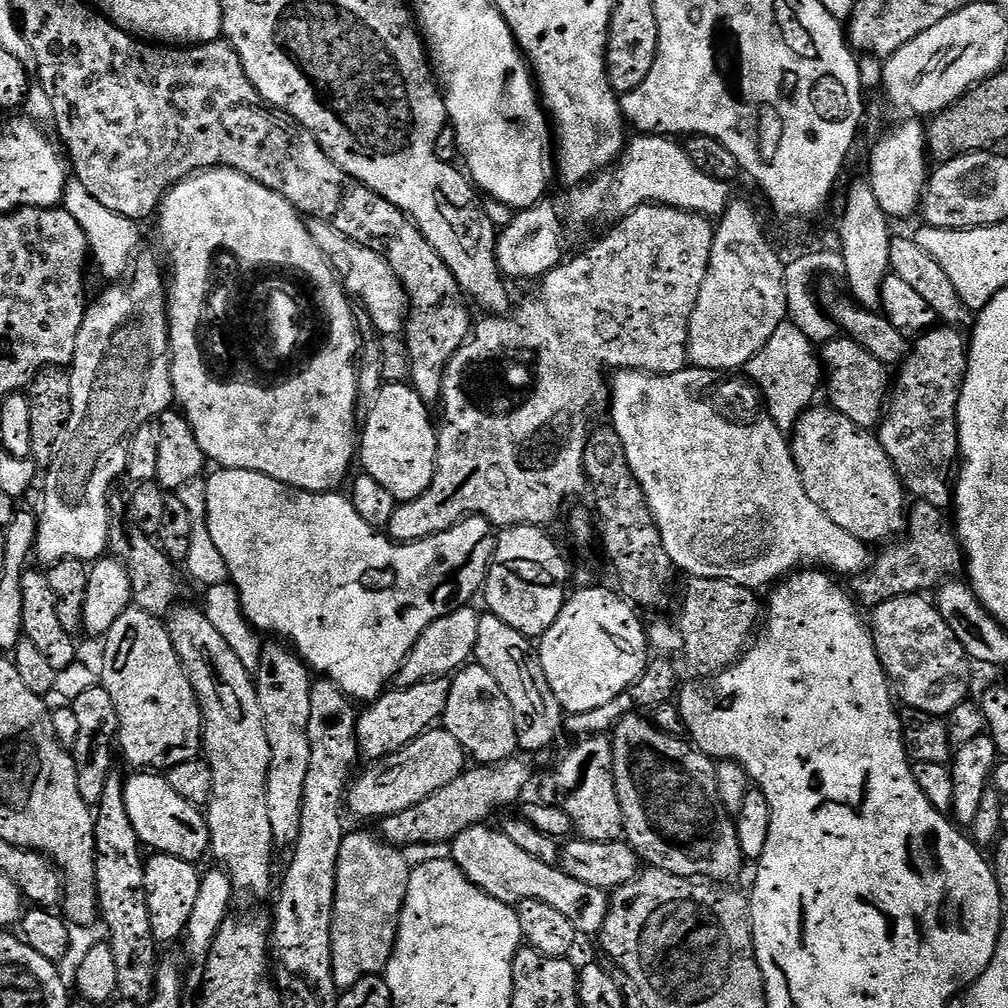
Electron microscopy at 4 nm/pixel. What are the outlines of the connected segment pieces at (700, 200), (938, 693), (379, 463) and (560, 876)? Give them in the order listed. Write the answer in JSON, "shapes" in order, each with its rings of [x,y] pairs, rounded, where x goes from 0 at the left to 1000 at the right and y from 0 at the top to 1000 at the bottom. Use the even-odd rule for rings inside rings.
{"shapes":[[[[635,133],[632,139],[624,138],[614,159],[602,172],[603,183],[583,181],[572,186],[571,210],[577,217],[586,214],[604,214],[604,219],[614,220],[639,202],[659,202],[663,206],[676,206],[691,210],[694,214],[713,216],[724,201],[723,184],[716,179],[696,173],[692,165],[683,156],[678,142],[661,135]]],[[[920,590],[892,591],[875,597],[864,608],[863,623],[869,647],[882,676],[898,694],[902,703],[934,712],[943,711],[955,694],[961,693],[965,656],[961,655],[954,637],[938,621],[935,609]]],[[[382,379],[375,391],[375,399],[371,399],[371,407],[360,414],[359,428],[355,433],[355,460],[358,460],[360,471],[371,474],[378,482],[391,490],[394,498],[410,496],[419,490],[429,480],[433,465],[433,438],[435,425],[429,422],[426,402],[412,389],[405,379]]],[[[483,816],[472,817],[466,823],[458,823],[458,827],[446,835],[447,853],[466,875],[470,875],[470,879],[494,891],[494,895],[499,897],[511,899],[523,893],[542,895],[542,899],[550,899],[550,903],[565,911],[576,930],[590,930],[594,926],[603,910],[605,896],[604,886],[600,882],[573,875],[573,871],[565,871],[565,867],[562,867],[559,861],[522,847],[522,843],[506,835],[498,823],[492,822],[491,825],[484,820],[488,819]]]]}

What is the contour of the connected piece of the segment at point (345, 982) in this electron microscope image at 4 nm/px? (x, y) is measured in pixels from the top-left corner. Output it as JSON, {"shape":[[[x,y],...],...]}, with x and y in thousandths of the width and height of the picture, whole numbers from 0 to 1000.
{"shape":[[[346,824],[335,847],[329,904],[329,961],[334,981],[344,982],[385,959],[393,938],[409,861],[396,841],[365,825]]]}

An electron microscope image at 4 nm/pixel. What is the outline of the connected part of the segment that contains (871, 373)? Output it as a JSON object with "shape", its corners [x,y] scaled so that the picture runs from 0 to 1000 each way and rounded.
{"shape":[[[828,335],[822,338],[821,341],[816,342],[815,349],[817,349],[817,353],[815,351],[815,369],[819,374],[819,385],[821,381],[820,400],[839,415],[843,415],[843,419],[847,419],[847,423],[862,427],[872,426],[883,396],[882,366],[875,359],[871,359],[871,355],[867,355],[867,351],[863,351],[863,347],[851,343],[851,339],[840,335]]]}

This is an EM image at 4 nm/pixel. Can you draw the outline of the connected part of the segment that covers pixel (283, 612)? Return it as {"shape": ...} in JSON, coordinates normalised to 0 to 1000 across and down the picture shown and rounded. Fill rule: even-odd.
{"shape":[[[218,464],[210,473],[207,471],[204,476],[204,518],[208,522],[208,534],[212,534],[212,542],[216,542],[216,547],[220,549],[220,554],[224,554],[224,562],[226,563],[226,573],[231,582],[234,583],[238,591],[239,605],[242,607],[242,613],[247,619],[258,629],[263,627],[271,627],[271,632],[277,633],[279,636],[288,637],[289,642],[293,643],[299,655],[306,660],[311,668],[316,669],[318,672],[331,676],[334,681],[350,695],[368,696],[376,692],[381,686],[392,676],[393,671],[397,667],[397,662],[401,660],[401,654],[407,649],[407,645],[411,641],[411,637],[415,637],[415,633],[419,629],[419,625],[423,625],[423,621],[427,621],[427,617],[431,617],[435,613],[438,613],[442,609],[446,609],[452,603],[459,603],[469,598],[468,594],[473,594],[474,588],[479,584],[480,575],[484,571],[484,563],[488,560],[488,551],[492,548],[492,537],[490,535],[490,521],[481,514],[481,512],[465,512],[462,516],[455,516],[450,523],[441,528],[431,530],[422,536],[412,536],[406,540],[398,540],[390,538],[380,527],[363,522],[363,518],[359,518],[359,513],[356,512],[355,506],[351,506],[348,495],[344,491],[336,492],[336,487],[330,486],[327,488],[301,488],[295,484],[284,482],[280,478],[276,478],[272,474],[268,474],[264,470],[256,470],[252,466],[232,466],[231,464]]]}

